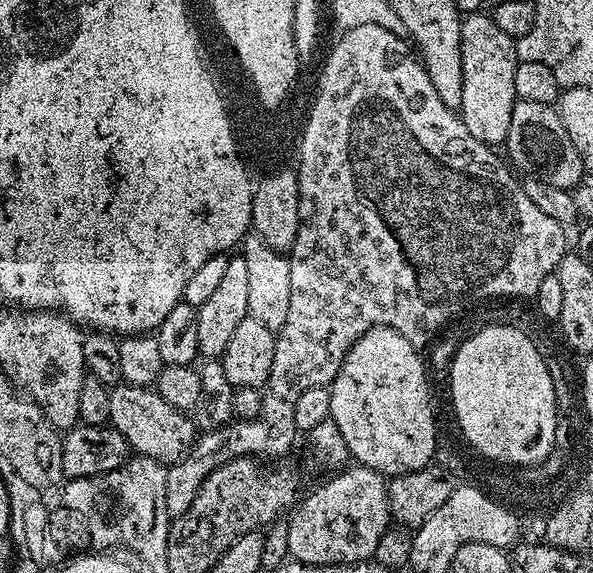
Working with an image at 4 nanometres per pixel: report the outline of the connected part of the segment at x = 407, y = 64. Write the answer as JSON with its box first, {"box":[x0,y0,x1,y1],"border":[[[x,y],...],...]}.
{"box":[166,24,566,518],"border":[[[367,24],[366,26],[354,26],[347,29],[343,33],[344,37],[337,42],[332,48],[332,53],[324,60],[324,69],[320,72],[320,85],[317,86],[316,101],[312,104],[312,109],[308,112],[308,121],[305,122],[304,128],[302,127],[302,135],[298,140],[298,149],[300,148],[300,168],[298,167],[298,186],[300,187],[300,201],[298,202],[298,218],[300,225],[298,226],[298,238],[294,238],[294,246],[290,249],[288,256],[288,265],[290,266],[290,311],[286,313],[286,322],[282,326],[282,330],[276,333],[276,349],[274,350],[274,366],[270,366],[270,378],[263,386],[262,406],[264,411],[254,420],[237,420],[233,419],[230,424],[222,424],[218,428],[210,428],[201,431],[196,437],[196,442],[193,444],[192,449],[187,452],[180,460],[169,463],[167,465],[168,477],[166,478],[166,510],[169,517],[175,518],[186,514],[186,510],[190,510],[190,502],[194,502],[194,494],[198,494],[198,490],[202,486],[202,482],[206,482],[206,478],[214,470],[218,470],[218,466],[222,466],[226,462],[230,462],[234,458],[242,458],[243,456],[252,456],[259,454],[264,456],[284,456],[292,448],[292,443],[298,439],[298,433],[294,426],[294,405],[298,402],[298,398],[306,390],[310,390],[310,386],[328,386],[331,385],[332,379],[338,374],[338,370],[342,366],[342,362],[346,358],[348,351],[354,346],[354,342],[358,338],[362,338],[362,334],[366,334],[372,328],[393,328],[402,334],[402,338],[406,338],[418,350],[423,349],[425,346],[433,343],[434,337],[432,335],[439,333],[445,327],[443,325],[455,314],[460,308],[460,303],[463,300],[468,300],[472,295],[477,292],[480,296],[528,296],[528,298],[535,297],[538,286],[542,286],[542,278],[553,275],[556,269],[560,267],[560,260],[566,255],[566,248],[564,248],[564,232],[566,232],[565,225],[554,222],[554,218],[550,218],[546,214],[542,214],[542,210],[538,210],[538,206],[534,206],[534,202],[530,202],[530,198],[526,198],[524,193],[523,183],[518,179],[512,177],[514,175],[513,169],[509,167],[503,159],[496,160],[496,156],[491,147],[482,142],[478,142],[478,138],[474,138],[474,134],[470,134],[470,130],[466,130],[463,120],[453,109],[446,106],[446,102],[442,102],[442,98],[438,98],[438,90],[434,90],[434,86],[430,82],[430,74],[423,66],[423,63],[415,55],[414,57],[408,53],[409,41],[403,35],[386,30],[382,26],[374,26]]]}

